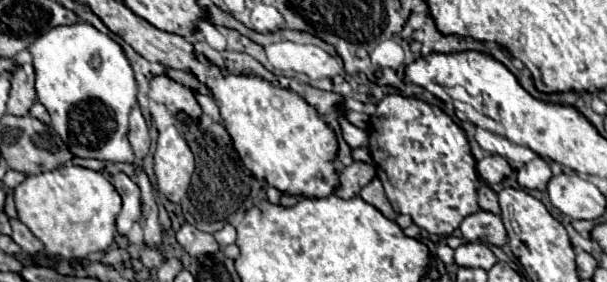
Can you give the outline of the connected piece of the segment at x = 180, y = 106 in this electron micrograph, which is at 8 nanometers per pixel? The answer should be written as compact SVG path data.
M167 74L155 76L149 82L149 98L155 102L161 102L169 108L171 114L185 112L191 118L201 118L201 106L195 100L195 94L171 80Z

